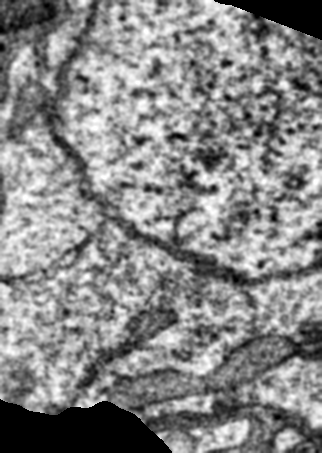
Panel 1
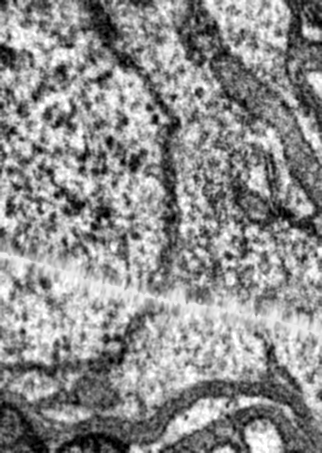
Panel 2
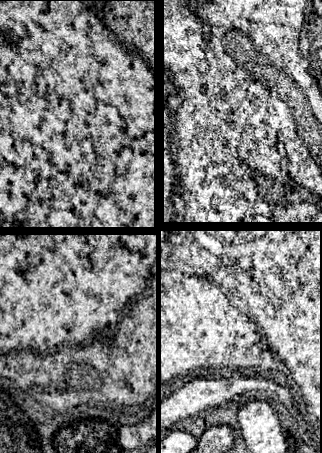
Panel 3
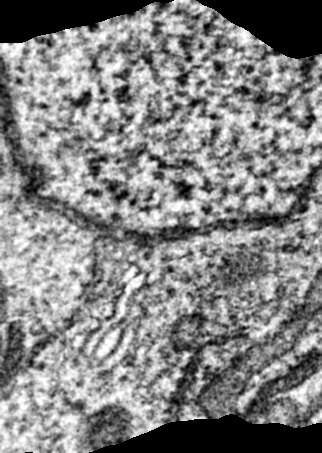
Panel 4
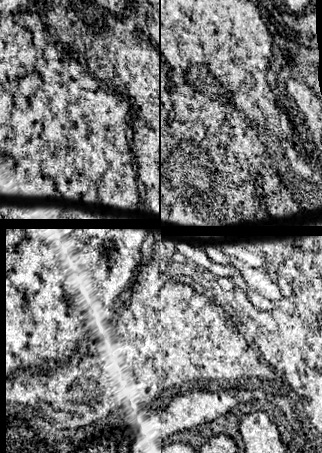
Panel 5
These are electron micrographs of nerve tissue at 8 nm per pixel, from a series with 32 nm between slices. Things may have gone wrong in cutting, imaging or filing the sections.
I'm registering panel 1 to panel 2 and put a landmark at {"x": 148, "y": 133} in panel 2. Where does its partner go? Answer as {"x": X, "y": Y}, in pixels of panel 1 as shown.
{"x": 250, "y": 252}

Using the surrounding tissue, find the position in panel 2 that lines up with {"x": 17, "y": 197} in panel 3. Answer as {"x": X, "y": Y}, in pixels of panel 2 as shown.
{"x": 17, "y": 217}

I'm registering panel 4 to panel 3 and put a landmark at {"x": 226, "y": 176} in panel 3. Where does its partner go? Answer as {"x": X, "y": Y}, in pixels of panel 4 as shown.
{"x": 199, "y": 281}

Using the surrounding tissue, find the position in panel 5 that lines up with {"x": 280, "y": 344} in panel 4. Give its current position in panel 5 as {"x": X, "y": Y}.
{"x": 267, "y": 138}

